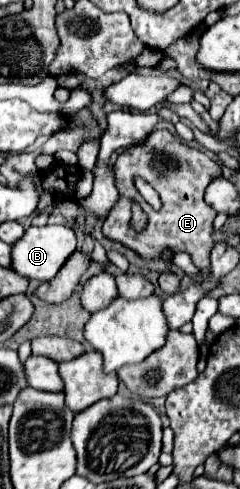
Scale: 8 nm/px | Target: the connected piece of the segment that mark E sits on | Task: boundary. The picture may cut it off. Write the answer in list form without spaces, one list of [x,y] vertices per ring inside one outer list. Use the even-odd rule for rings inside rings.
[[[153,130],[143,144],[127,148],[117,158],[113,170],[115,170],[117,188],[121,192],[121,198],[113,206],[113,210],[107,216],[107,220],[103,222],[103,236],[113,240],[113,242],[123,244],[125,248],[133,250],[137,256],[141,256],[145,260],[163,258],[165,250],[171,252],[171,260],[173,260],[175,254],[187,252],[187,254],[191,254],[193,264],[199,270],[207,272],[209,264],[211,264],[209,262],[209,252],[213,248],[213,234],[215,234],[213,220],[215,220],[217,212],[205,204],[203,192],[213,180],[221,178],[219,164],[215,164],[211,158],[207,158],[207,154],[203,154],[201,150],[195,150],[195,148],[183,144],[171,132]],[[137,176],[147,180],[159,192],[161,202],[163,202],[161,210],[153,210],[143,200],[143,196],[139,194],[139,190],[133,184],[133,180]],[[131,200],[137,200],[141,204],[141,208],[147,212],[147,216],[149,216],[147,230],[141,232],[141,234],[131,232],[131,228],[129,228]]]

